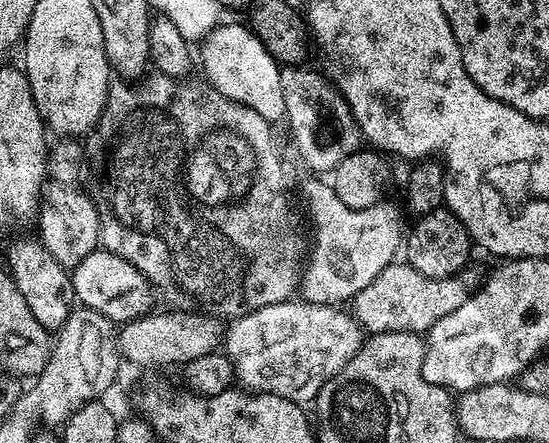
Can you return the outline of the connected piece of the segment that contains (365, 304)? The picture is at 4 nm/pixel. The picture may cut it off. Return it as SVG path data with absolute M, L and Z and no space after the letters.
M395 260L382 269L368 288L352 299L352 313L363 331L370 334L408 332L425 335L436 320L444 320L448 312L456 312L456 308L472 297L483 281L484 274L473 268L447 278L433 278L424 276L424 272L416 272L416 268L406 265L405 261Z

